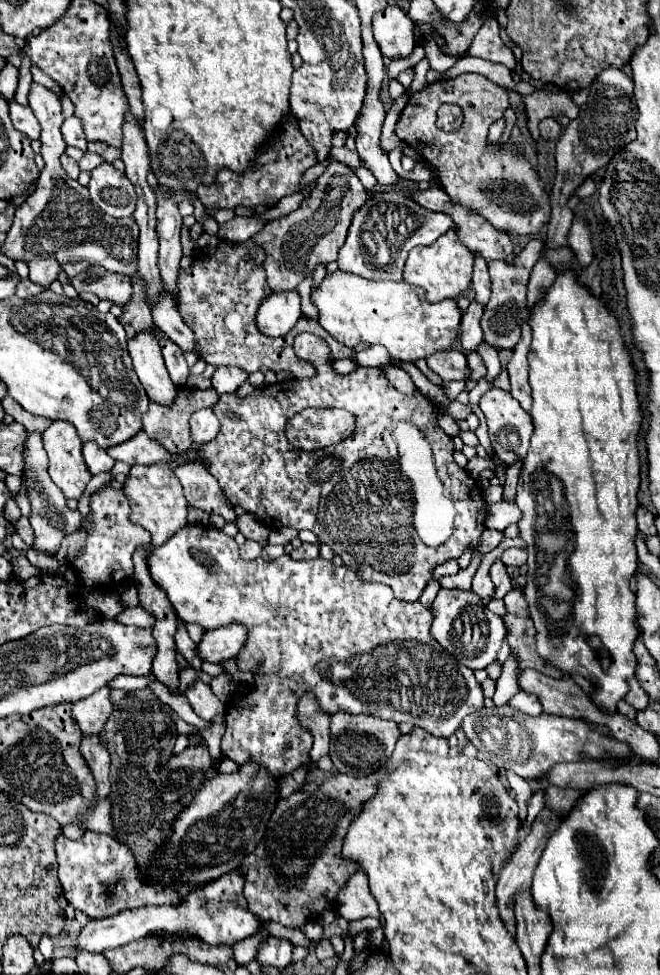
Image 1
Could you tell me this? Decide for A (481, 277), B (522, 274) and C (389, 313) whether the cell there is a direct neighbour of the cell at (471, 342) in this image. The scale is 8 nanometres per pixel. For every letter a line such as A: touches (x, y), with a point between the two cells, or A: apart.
A: touches (478, 301)
B: touches (480, 324)
C: touches (460, 325)

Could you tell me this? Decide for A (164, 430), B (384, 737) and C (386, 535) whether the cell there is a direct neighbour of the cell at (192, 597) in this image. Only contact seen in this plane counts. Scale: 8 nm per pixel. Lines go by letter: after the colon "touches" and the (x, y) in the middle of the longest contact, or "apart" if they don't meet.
A: apart
B: touches (365, 713)
C: touches (390, 588)

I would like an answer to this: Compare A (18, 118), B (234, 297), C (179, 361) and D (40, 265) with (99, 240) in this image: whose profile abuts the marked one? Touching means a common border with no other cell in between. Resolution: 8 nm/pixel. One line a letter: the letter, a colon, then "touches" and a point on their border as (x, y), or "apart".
A: touches (37, 119)
B: apart
C: apart
D: touches (46, 257)

